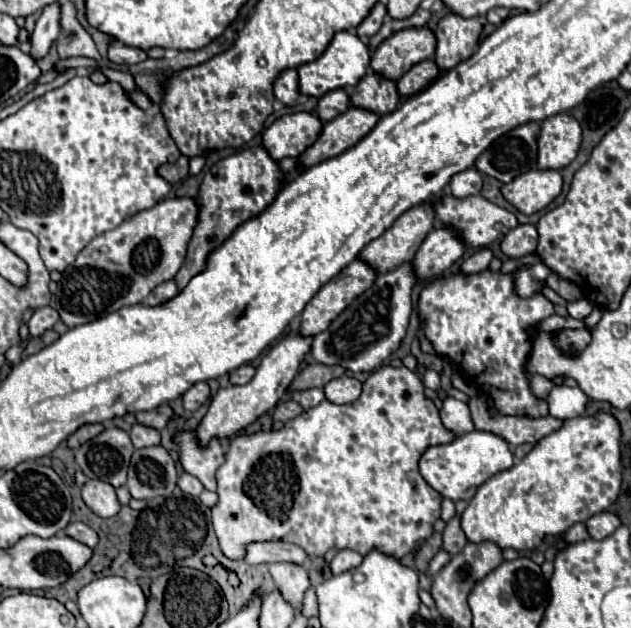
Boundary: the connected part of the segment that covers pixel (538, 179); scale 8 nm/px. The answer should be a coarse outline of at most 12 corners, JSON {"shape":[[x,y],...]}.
{"shape":[[532,169],[502,185],[520,213],[546,209],[562,193],[562,173]]}

